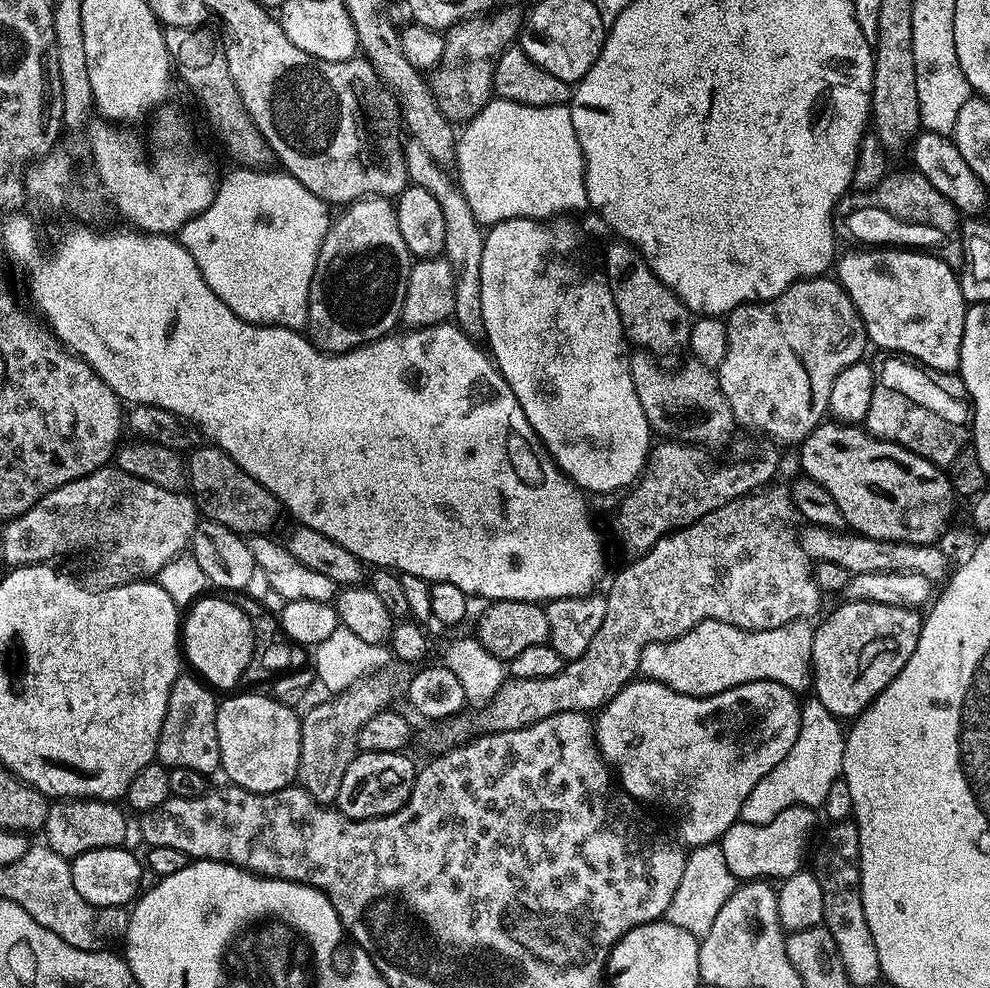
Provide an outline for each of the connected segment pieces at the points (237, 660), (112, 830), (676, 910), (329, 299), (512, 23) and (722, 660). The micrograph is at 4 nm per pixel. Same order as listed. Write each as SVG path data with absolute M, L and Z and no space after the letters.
M220 594L205 595L187 609L182 620L182 652L193 664L195 675L213 689L232 688L243 681L254 650L250 618L231 599Z
M60 798L49 803L46 822L42 829L47 847L52 848L58 855L65 858L75 858L86 854L90 850L103 848L118 848L125 843L128 836L128 820L124 817L125 809L119 803L111 800L86 800L83 798Z
M719 843L703 844L701 848L691 849L687 853L682 870L682 882L678 882L678 890L674 890L674 898L670 898L670 906L666 913L669 924L686 930L690 935L703 938L714 926L714 918L718 918L718 910L726 906L726 898L734 894L738 881L726 868Z
M364 196L331 221L308 295L307 335L322 352L348 352L380 340L402 320L406 282L414 263L412 251L402 242L396 205L383 196Z
M500 10L447 29L444 58L442 67L435 73L434 91L438 106L452 122L471 120L493 99L492 70L496 58L517 39L521 27L519 15L511 16L508 10Z
M807 619L761 632L747 632L726 622L704 620L678 638L646 646L640 659L640 672L647 679L657 680L687 696L713 696L759 680L778 682L792 694L807 688L809 691L813 687L813 631Z

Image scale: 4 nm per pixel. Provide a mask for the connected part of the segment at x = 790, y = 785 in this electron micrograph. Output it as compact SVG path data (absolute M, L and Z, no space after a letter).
M809 698L800 708L800 729L796 732L796 741L787 745L784 757L774 766L774 770L763 773L760 788L772 801L769 813L775 814L782 807L781 802L823 802L830 794L830 786L841 779L844 770L845 729L840 729L841 721L822 702Z

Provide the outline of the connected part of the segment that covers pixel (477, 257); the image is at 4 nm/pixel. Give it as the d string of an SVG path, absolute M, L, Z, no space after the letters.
M409 139L408 145L402 151L402 168L411 183L422 186L422 190L430 190L442 209L442 219L446 225L446 242L443 257L450 262L456 275L456 289L454 290L454 323L467 336L480 338L484 336L482 322L482 246L486 235L485 229L474 218L474 210L470 210L470 202L466 202L464 191L460 189L455 179L448 177L449 169L435 161L418 144Z

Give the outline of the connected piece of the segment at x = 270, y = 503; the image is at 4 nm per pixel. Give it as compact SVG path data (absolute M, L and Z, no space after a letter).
M197 446L186 456L186 484L196 501L199 515L241 534L264 534L282 516L282 505L266 486L242 470L221 448Z

